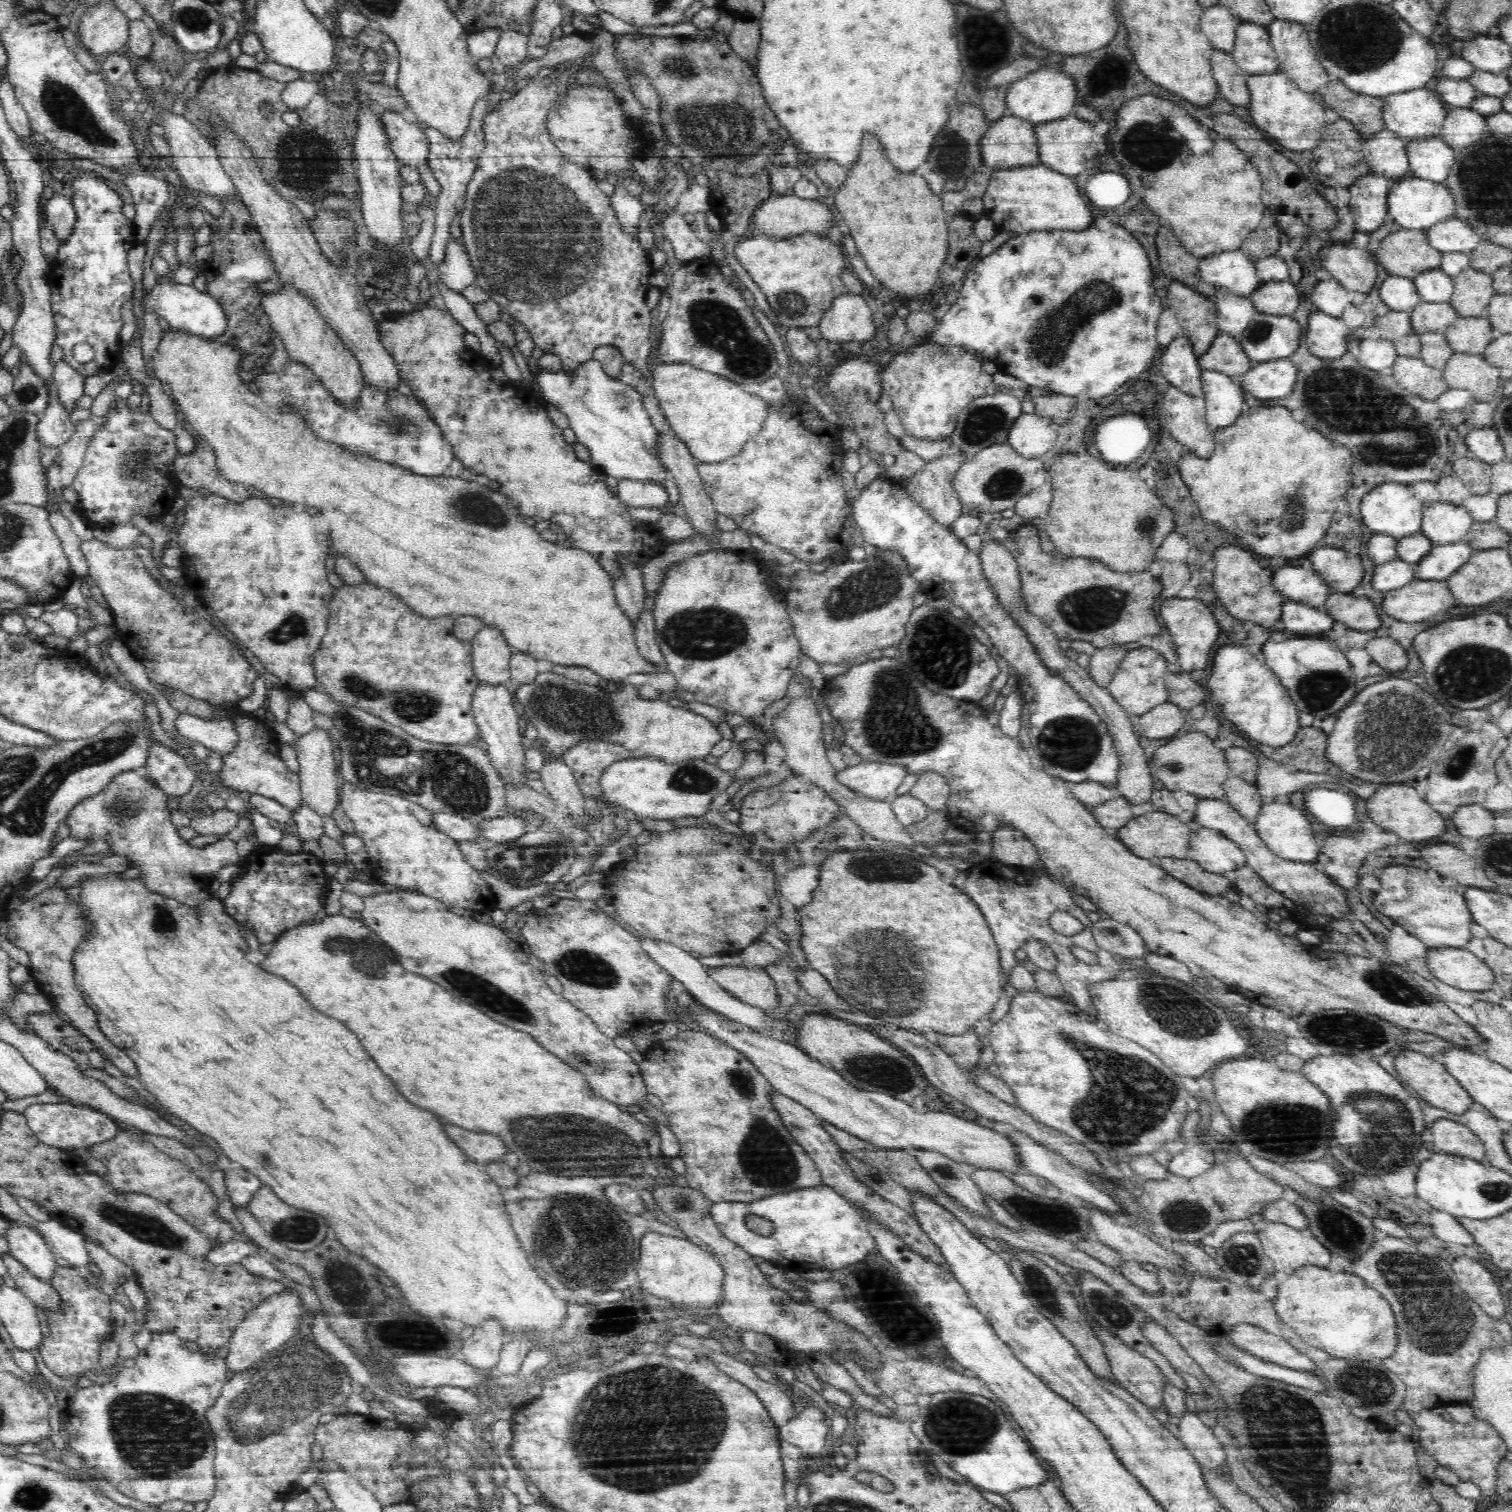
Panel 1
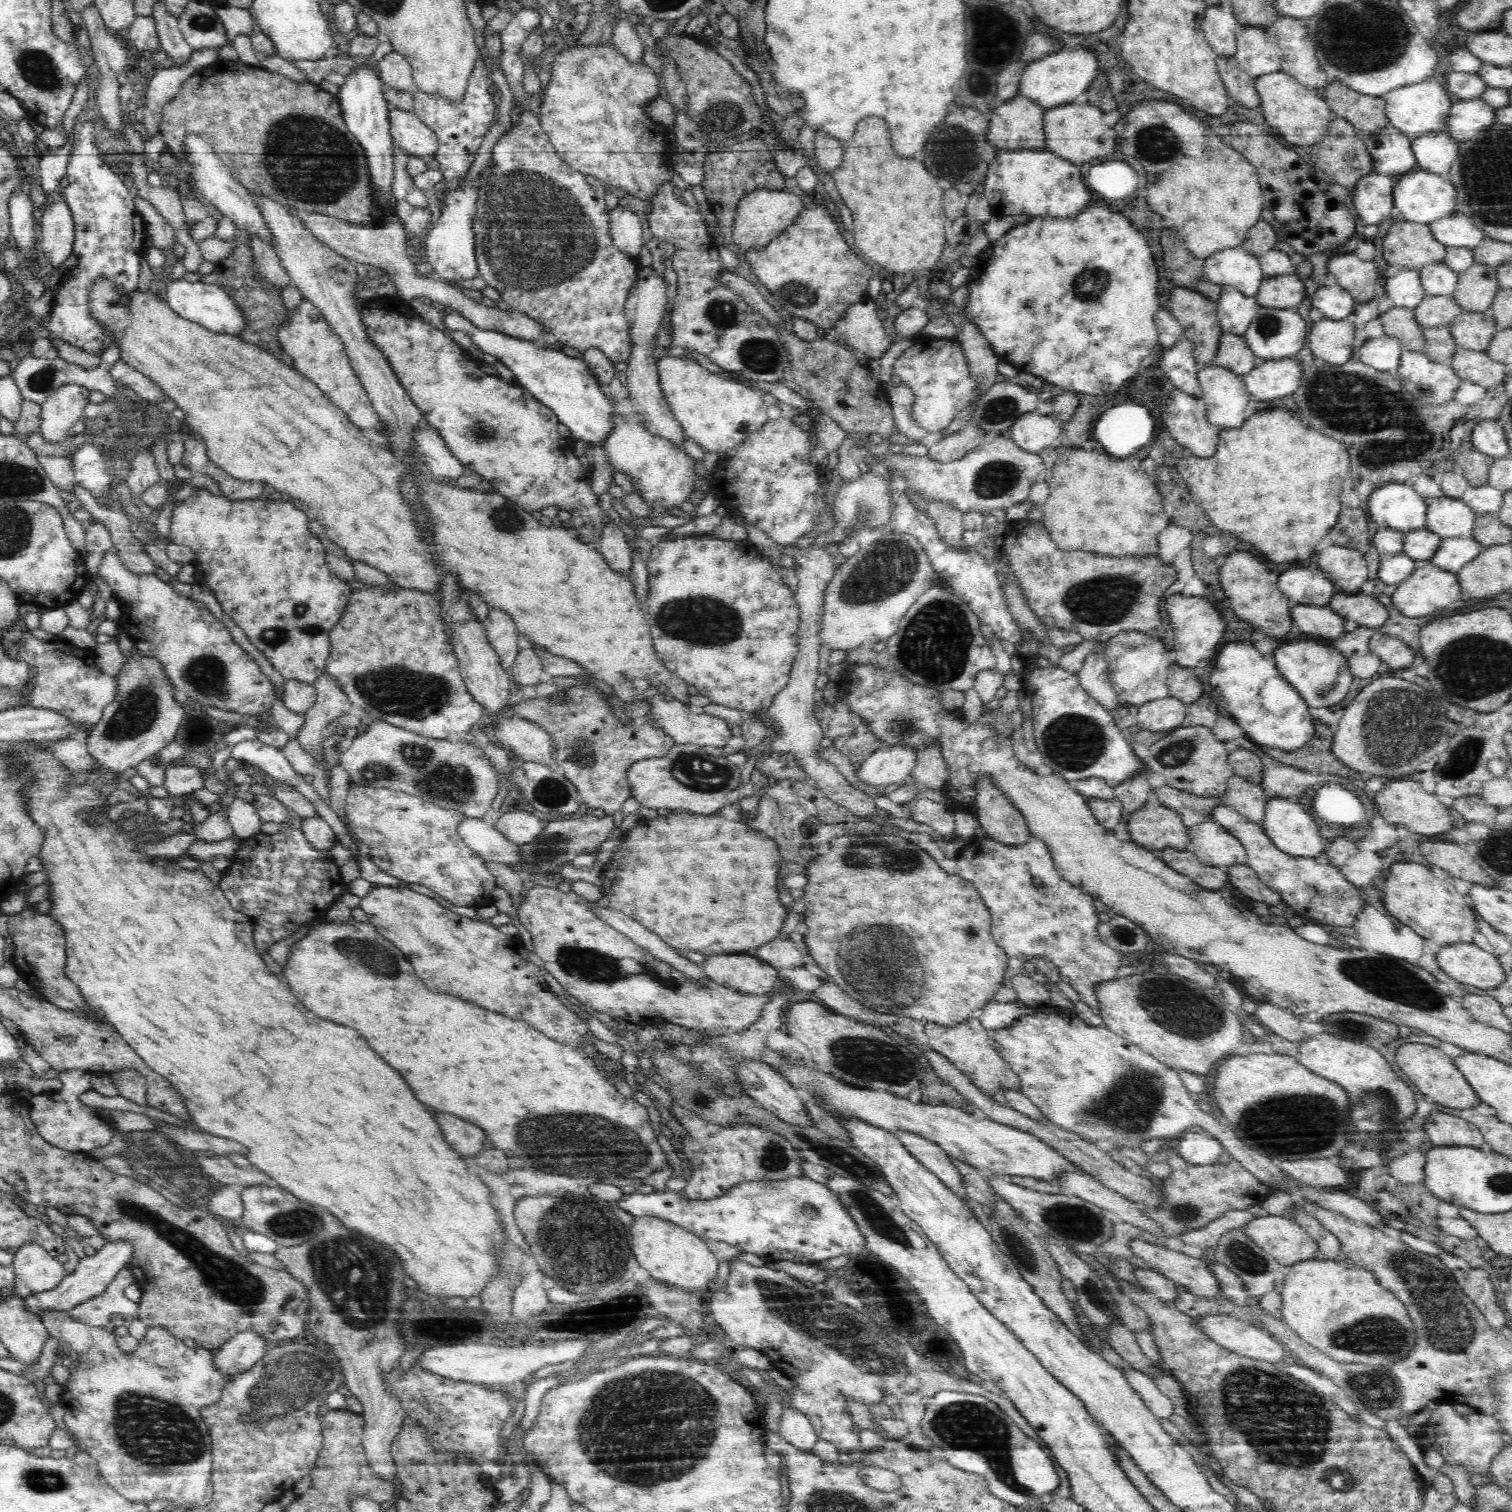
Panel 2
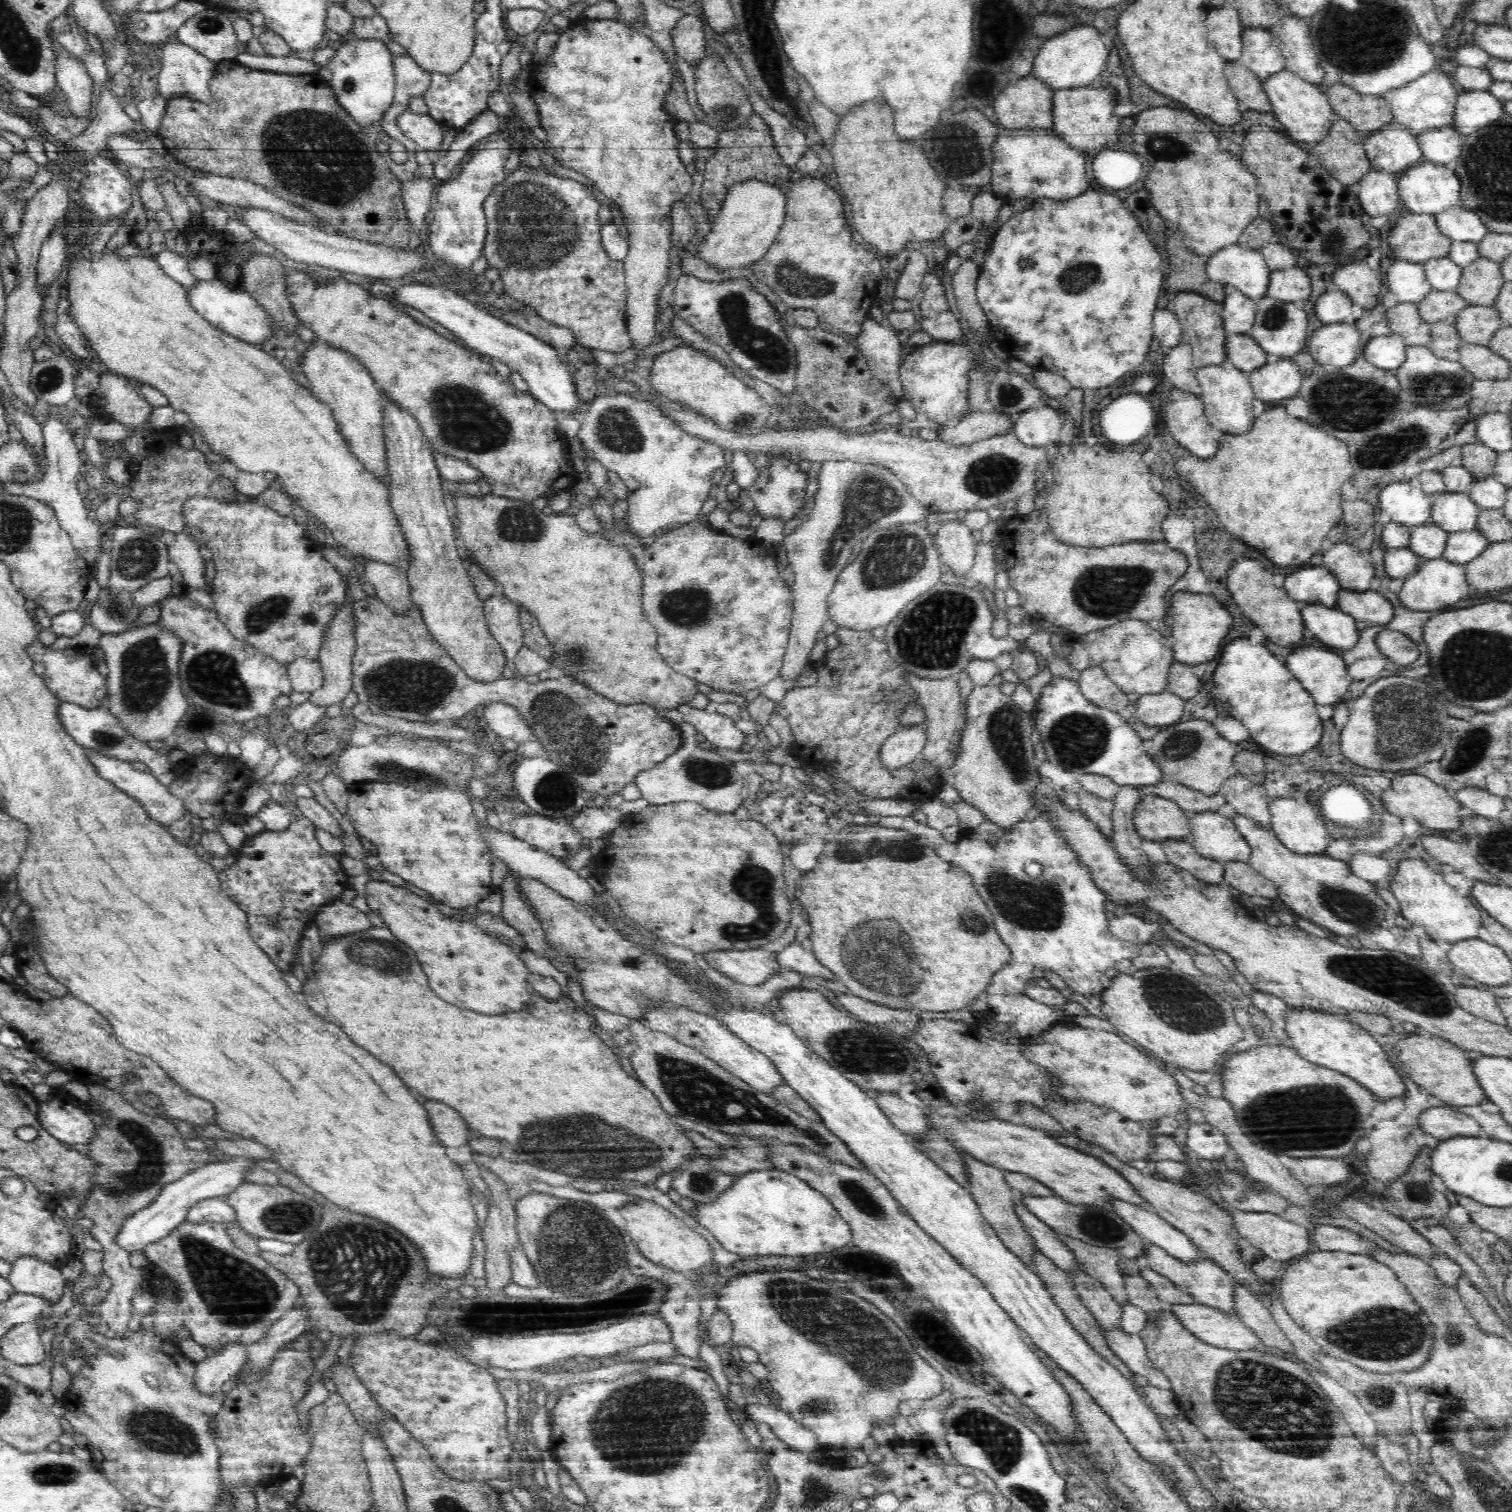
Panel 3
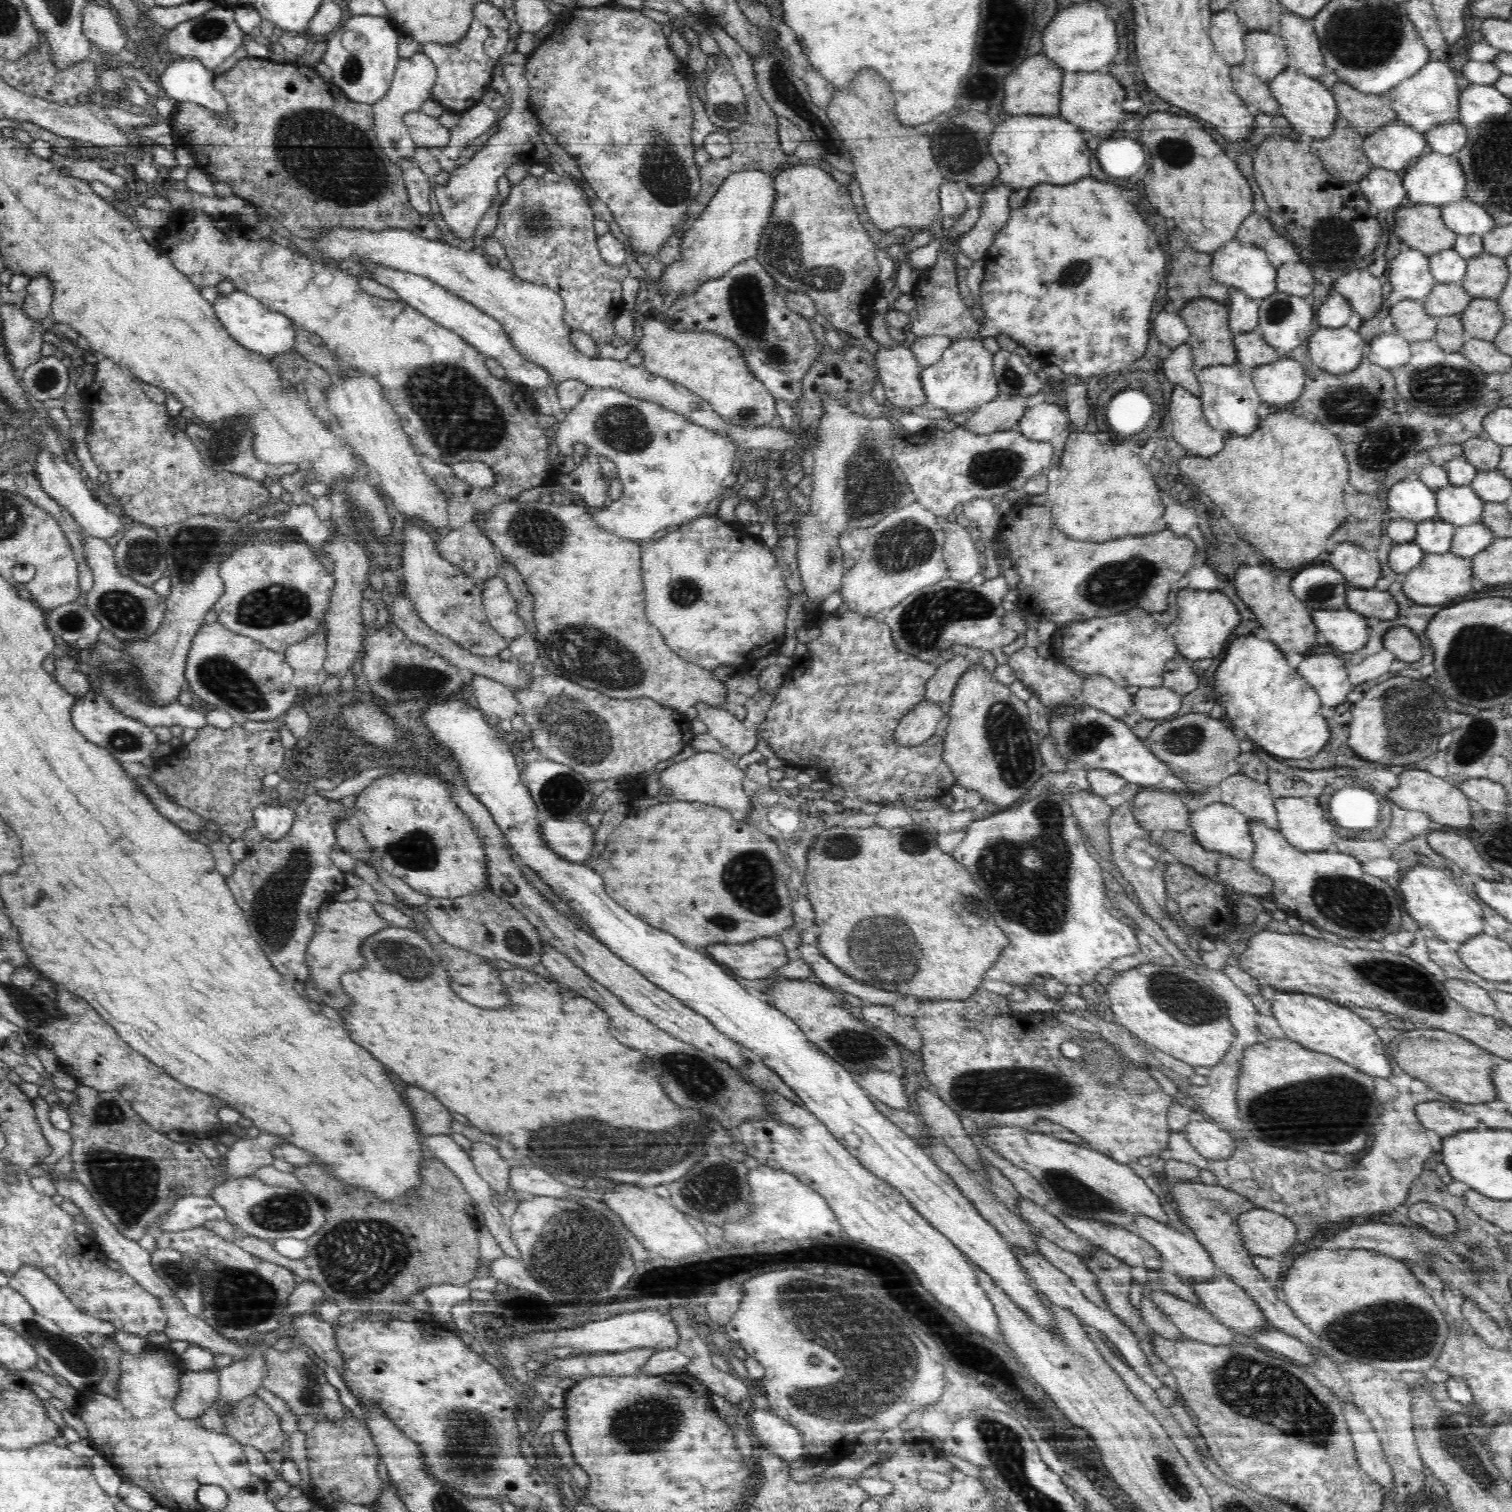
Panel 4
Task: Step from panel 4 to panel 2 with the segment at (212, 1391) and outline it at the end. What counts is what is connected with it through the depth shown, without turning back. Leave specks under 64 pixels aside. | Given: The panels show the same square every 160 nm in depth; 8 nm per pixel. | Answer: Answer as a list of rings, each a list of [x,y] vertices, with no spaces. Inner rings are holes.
[[[238,1332],[213,1351],[214,1369],[231,1377],[252,1368],[269,1350],[267,1340],[251,1332]]]

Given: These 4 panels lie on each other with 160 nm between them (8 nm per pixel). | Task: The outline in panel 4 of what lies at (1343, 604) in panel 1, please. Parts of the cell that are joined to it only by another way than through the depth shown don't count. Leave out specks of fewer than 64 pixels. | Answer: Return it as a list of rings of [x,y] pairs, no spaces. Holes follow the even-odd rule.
[[[1375,587],[1350,588],[1347,592],[1346,606],[1365,617],[1376,617],[1380,620],[1392,620],[1398,614],[1398,604],[1388,592]]]

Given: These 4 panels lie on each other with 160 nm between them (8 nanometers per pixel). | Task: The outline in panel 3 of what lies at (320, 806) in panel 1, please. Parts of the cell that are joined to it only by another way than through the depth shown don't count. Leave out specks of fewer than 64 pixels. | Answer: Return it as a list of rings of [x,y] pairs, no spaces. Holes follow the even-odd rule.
[[[344,600],[342,608],[336,612],[336,616],[332,618],[330,626],[324,632],[324,640],[320,646],[319,663],[323,674],[323,683],[318,690],[314,690],[309,696],[310,702],[316,706],[332,706],[332,704],[342,703],[344,698],[348,696],[352,688],[352,657],[356,654],[356,641],[354,640],[353,632],[355,629],[355,622],[352,616],[353,605],[352,600]]]

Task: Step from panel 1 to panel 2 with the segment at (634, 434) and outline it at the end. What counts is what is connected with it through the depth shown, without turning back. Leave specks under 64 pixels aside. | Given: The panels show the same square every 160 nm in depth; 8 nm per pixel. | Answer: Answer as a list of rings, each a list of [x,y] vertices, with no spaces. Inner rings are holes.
[[[458,312],[446,314],[446,326],[450,331],[465,332],[480,351],[496,357],[514,372],[519,386],[526,388],[544,407],[550,408],[558,422],[568,426],[574,440],[582,440],[589,448],[598,448],[602,444],[603,438],[611,431],[609,416],[618,408],[612,406],[608,386],[600,387],[583,358],[572,360],[562,351],[532,346],[525,338],[510,337],[499,330],[480,329]]]

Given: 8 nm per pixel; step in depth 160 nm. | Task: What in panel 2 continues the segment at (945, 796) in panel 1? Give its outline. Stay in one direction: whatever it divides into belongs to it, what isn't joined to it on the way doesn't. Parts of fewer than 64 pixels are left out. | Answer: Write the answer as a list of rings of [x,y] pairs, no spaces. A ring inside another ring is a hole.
[[[932,742],[917,754],[917,762],[911,775],[918,785],[926,786],[932,792],[943,792],[947,786],[947,764],[939,749],[939,742]]]

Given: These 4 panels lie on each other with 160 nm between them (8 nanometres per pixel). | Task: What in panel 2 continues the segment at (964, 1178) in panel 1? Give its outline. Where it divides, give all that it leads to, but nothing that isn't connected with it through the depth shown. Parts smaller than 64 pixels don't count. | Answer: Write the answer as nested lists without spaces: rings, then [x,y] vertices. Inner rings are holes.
[[[898,1130],[895,1135],[926,1168],[930,1169],[930,1172],[936,1173],[950,1189],[956,1189],[959,1192],[964,1191],[962,1174],[960,1174],[958,1168],[954,1166],[941,1146],[931,1140],[926,1140],[920,1134]]]

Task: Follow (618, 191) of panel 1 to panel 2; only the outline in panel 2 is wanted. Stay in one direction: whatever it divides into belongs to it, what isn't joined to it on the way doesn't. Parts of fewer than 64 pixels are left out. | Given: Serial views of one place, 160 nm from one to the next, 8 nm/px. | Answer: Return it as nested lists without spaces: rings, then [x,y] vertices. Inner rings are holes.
[[[624,202],[610,211],[608,217],[610,217],[610,233],[614,245],[638,260],[638,254],[645,244],[642,240],[641,217]]]

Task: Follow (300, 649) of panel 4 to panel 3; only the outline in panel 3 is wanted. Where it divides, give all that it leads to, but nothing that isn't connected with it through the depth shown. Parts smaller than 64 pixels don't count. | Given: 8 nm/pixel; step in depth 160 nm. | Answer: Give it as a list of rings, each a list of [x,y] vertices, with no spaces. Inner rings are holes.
[[[296,658],[287,666],[287,675],[294,692],[309,692],[318,690],[323,683],[323,674],[318,660]]]

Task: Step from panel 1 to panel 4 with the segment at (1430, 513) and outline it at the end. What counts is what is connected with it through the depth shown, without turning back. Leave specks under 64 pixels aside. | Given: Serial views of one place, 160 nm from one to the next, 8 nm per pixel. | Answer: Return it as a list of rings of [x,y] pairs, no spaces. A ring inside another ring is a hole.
[[[1448,485],[1436,490],[1437,518],[1456,527],[1479,522],[1485,502],[1468,486]]]

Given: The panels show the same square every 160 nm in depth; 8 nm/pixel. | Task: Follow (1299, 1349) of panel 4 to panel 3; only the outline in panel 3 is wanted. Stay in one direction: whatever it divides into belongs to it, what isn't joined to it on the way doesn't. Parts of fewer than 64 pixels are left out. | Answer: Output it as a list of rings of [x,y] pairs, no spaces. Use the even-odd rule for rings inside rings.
[[[1237,1284],[1236,1300],[1235,1310],[1241,1322],[1254,1331],[1260,1342],[1266,1347],[1278,1348],[1286,1353],[1296,1352],[1263,1300],[1240,1284]]]

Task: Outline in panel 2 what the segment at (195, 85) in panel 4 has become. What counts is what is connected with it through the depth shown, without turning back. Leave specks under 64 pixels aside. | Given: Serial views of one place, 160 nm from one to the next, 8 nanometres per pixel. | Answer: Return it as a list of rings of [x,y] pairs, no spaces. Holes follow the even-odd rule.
[[[164,1],[153,6],[151,17],[155,20],[157,35],[161,48],[167,53],[168,64],[181,65],[194,52],[186,42],[178,26],[178,19],[172,15]]]

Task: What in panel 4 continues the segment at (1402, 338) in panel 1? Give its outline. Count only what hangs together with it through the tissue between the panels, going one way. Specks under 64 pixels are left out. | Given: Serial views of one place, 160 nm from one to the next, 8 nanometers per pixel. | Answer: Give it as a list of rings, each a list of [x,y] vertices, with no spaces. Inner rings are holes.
[[[1403,300],[1390,308],[1389,316],[1398,332],[1408,343],[1434,339],[1438,319],[1424,309],[1425,300]]]

